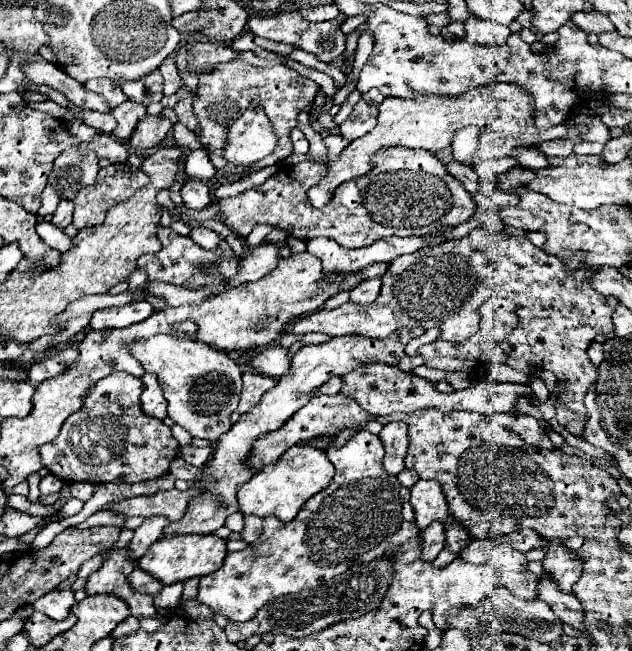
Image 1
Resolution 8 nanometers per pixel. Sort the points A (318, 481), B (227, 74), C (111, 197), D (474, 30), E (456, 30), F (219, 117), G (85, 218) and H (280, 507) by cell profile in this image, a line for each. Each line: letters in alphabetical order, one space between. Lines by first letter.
A H
B F
C G
D
E

